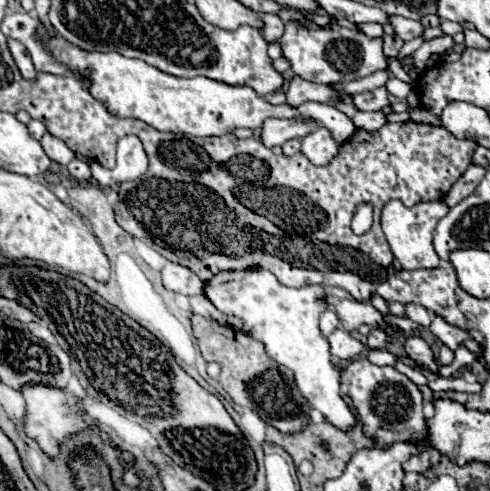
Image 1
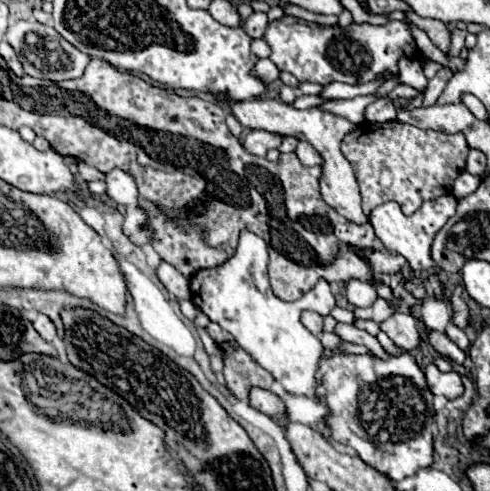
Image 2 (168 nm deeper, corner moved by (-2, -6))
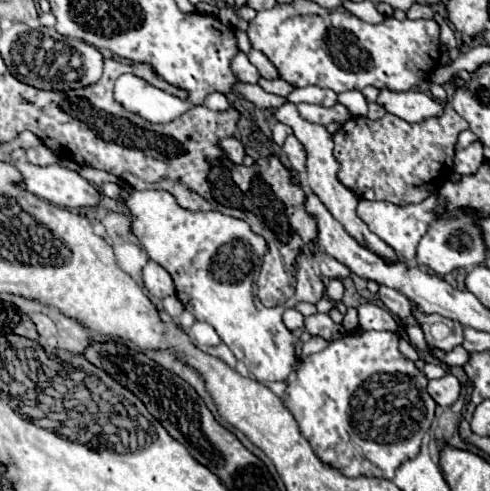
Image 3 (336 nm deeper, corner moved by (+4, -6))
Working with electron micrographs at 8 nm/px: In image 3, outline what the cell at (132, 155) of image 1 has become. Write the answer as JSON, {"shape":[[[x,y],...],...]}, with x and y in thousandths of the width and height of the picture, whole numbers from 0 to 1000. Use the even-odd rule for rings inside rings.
{"shape":[[[255,387],[255,407],[271,436],[267,460],[276,481],[288,489],[304,525],[349,558],[361,607],[373,615],[378,631],[386,631],[406,656],[431,660],[480,729],[500,737],[520,774],[586,774],[602,754],[606,725],[598,680],[582,668],[573,644],[606,615],[643,619],[663,595],[655,562],[635,542],[631,509],[614,509],[606,521],[606,587],[598,607],[565,627],[541,627],[529,615],[520,623],[516,554],[520,538],[529,542],[549,505],[529,477],[516,477],[500,448],[451,432],[378,428],[337,387]]]}

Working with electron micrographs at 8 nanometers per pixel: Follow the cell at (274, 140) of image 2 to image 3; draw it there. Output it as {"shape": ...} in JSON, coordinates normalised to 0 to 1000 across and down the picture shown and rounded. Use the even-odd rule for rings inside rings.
{"shape":[[[451,281],[447,297],[451,297],[451,305],[459,305],[463,322],[467,322],[476,334],[492,334],[492,330],[496,330],[496,322],[500,322],[500,301],[496,301],[496,293],[492,293],[488,285],[480,285],[480,281]]]}

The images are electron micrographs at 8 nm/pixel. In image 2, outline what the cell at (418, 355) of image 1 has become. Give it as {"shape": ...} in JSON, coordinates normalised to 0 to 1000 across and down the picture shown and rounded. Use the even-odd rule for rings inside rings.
{"shape":[[[888,741],[867,745],[863,758],[867,758],[867,770],[871,770],[876,794],[884,802],[904,802],[916,815],[924,815],[924,811],[945,802],[941,766],[933,758],[900,758]]]}

